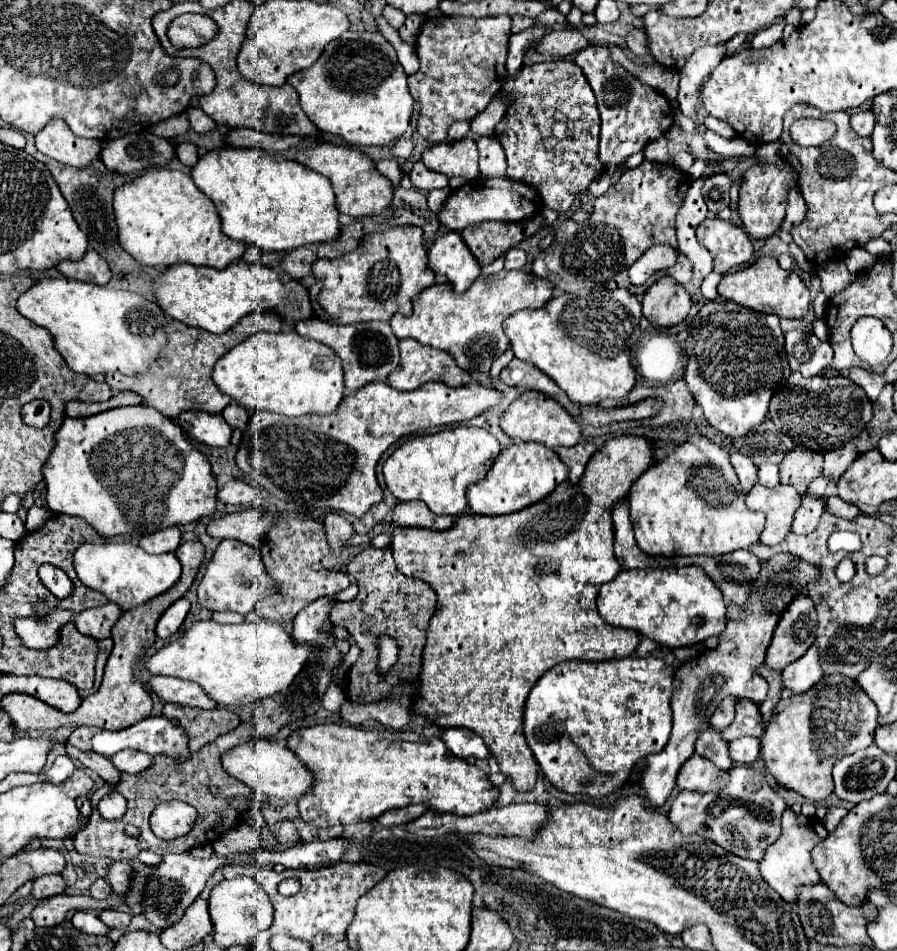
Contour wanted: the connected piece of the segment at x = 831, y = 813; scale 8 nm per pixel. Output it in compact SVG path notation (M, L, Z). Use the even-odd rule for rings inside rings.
M832 806L832 808L828 808L828 812L826 812L826 816L824 816L824 826L826 826L826 830L828 832L832 832L838 824L840 824L840 820L846 816L846 808L840 808L840 806Z

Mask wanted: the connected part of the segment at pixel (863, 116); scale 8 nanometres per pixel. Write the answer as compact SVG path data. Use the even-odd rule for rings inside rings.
M870 110L856 112L850 116L850 126L858 136L870 136L870 132L874 130L874 124L876 124L876 118Z

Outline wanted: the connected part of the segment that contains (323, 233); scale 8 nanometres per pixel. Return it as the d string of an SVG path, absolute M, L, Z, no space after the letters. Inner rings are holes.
M222 146L206 152L192 166L190 178L216 204L222 232L232 240L256 244L266 252L288 252L304 244L334 240L340 234L330 180L280 154Z

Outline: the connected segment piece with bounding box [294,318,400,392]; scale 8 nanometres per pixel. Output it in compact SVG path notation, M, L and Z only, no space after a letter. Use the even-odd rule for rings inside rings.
M308 318L308 320L298 320L294 330L304 338L312 338L330 346L340 356L344 368L344 384L348 392L354 392L370 382L384 382L400 360L398 338L394 336L394 332L390 332L388 322L358 322L358 324L338 326L320 318Z

